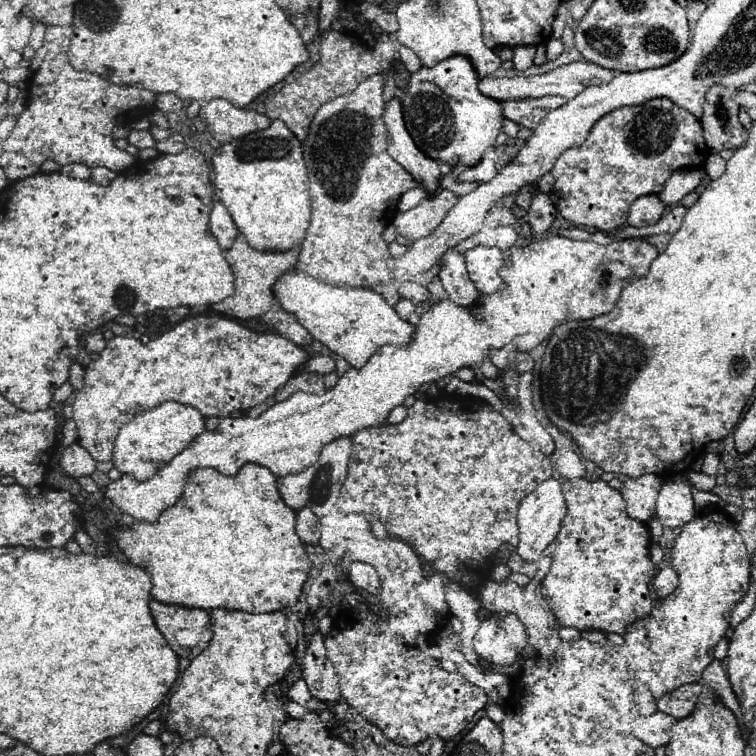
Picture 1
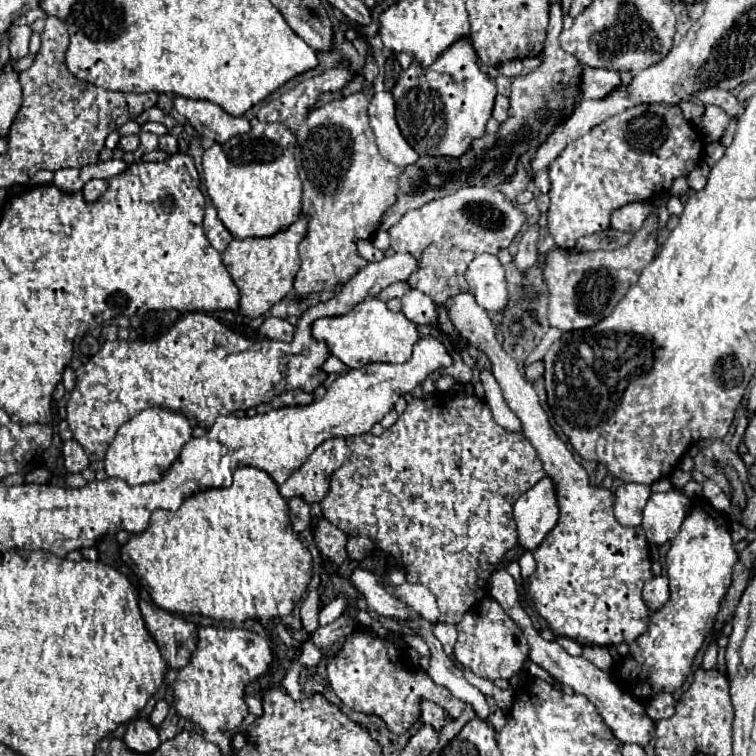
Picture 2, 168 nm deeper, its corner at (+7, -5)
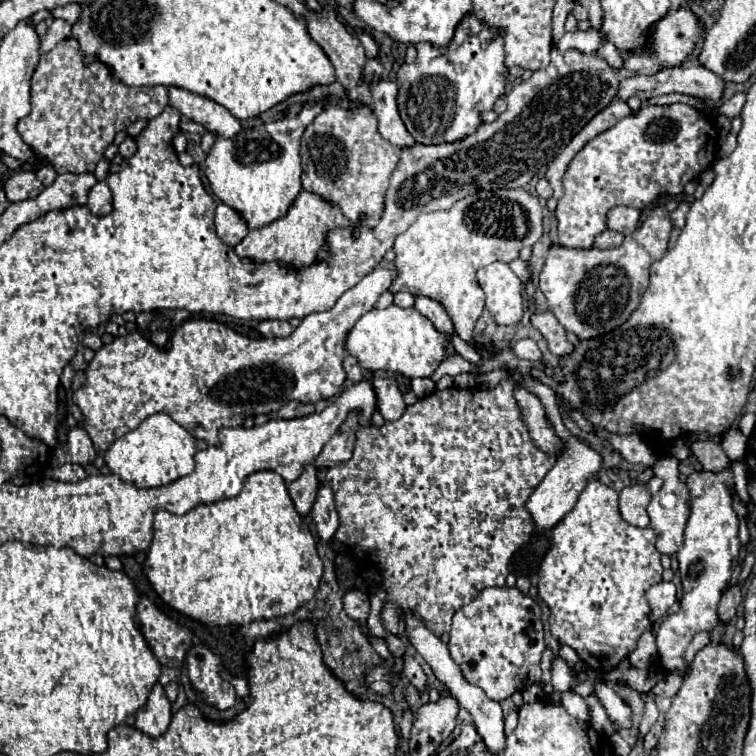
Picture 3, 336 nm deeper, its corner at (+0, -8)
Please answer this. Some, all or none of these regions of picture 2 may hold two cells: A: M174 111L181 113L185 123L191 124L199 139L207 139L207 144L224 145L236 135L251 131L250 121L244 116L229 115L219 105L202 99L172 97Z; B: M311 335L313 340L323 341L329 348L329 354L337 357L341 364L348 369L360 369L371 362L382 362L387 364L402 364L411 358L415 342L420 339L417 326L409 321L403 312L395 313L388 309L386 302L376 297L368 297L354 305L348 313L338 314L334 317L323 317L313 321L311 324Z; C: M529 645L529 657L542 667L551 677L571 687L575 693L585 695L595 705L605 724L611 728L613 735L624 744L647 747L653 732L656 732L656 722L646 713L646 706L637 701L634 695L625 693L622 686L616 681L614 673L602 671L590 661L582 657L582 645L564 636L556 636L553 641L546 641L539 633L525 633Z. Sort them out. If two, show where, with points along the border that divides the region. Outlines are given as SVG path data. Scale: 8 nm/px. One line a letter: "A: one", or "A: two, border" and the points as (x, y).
A: one
B: one
C: two, border (556, 640), (570, 654), (581, 656)

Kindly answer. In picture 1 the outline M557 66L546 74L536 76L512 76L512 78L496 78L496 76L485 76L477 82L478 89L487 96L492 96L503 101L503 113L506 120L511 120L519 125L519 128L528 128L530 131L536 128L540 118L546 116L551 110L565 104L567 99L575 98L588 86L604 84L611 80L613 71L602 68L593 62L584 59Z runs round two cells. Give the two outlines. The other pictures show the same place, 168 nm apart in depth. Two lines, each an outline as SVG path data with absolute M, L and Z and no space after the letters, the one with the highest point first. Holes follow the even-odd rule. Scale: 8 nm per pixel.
M584 59L557 66L554 70L546 74L536 74L536 76L512 76L512 78L496 78L496 76L485 76L477 82L478 89L487 96L492 96L500 101L541 98L543 96L560 96L564 99L572 99L583 92L588 86L604 84L611 80L613 71L602 68L593 62Z
M543 96L541 98L524 98L503 101L503 113L506 120L511 120L519 128L536 128L540 118L551 110L565 104L567 99L560 96Z

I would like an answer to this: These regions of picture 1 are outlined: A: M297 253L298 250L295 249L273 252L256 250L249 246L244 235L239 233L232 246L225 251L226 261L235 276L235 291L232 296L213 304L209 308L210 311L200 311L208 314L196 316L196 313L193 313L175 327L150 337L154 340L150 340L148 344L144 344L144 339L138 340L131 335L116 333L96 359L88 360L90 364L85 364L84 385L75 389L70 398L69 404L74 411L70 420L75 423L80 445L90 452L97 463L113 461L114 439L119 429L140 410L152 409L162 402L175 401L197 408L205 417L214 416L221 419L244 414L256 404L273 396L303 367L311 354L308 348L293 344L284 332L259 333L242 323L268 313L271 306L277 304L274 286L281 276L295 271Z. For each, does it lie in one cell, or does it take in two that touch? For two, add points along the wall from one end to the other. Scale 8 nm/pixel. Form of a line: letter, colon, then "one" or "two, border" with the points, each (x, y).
A: two, border (209, 311), (228, 315), (241, 322)

